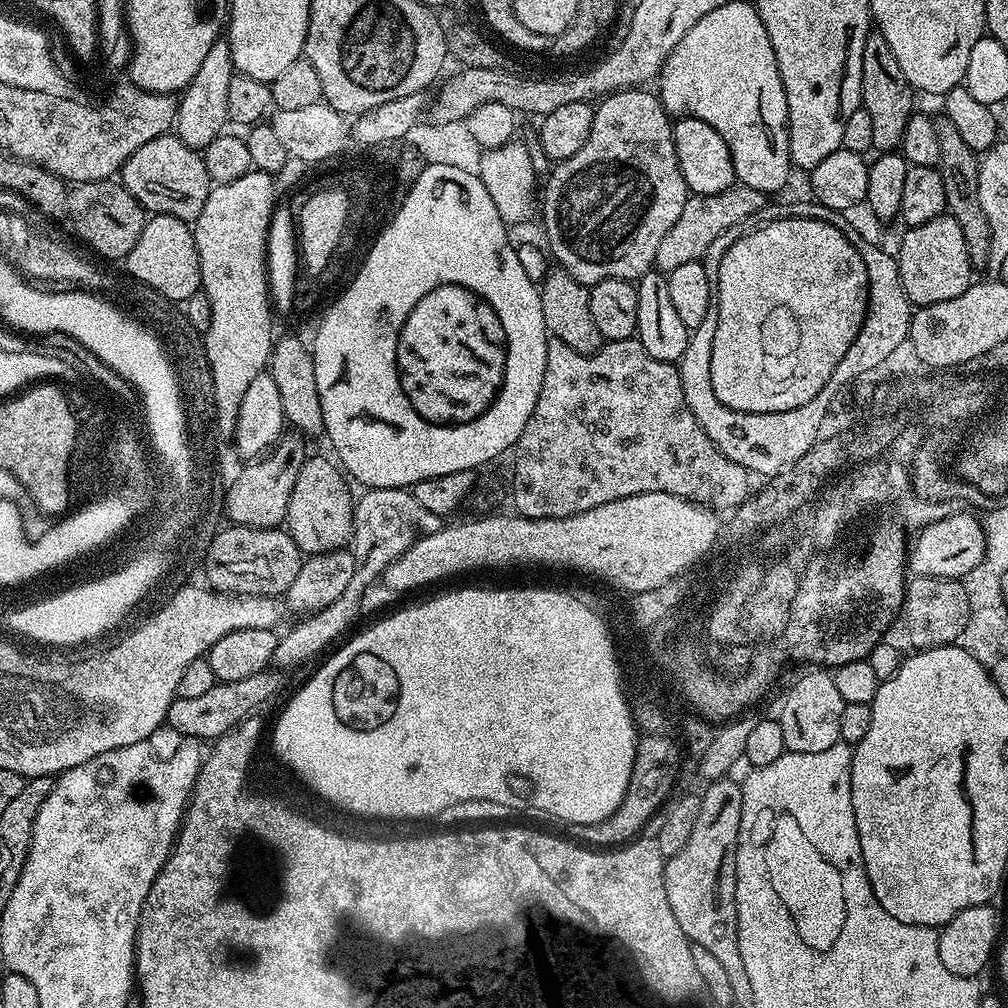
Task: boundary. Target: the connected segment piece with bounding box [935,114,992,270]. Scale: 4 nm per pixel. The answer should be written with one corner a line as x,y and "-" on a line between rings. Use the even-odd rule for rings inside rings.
939,115
936,119
938,130
939,162
937,168
942,174
942,182
945,183
947,211
955,218
962,229
963,238
966,239
967,254
973,269
985,269
988,265
990,250
990,226
982,213
981,203
978,202
978,174
980,163
977,153
970,150
963,137
959,135
954,124
945,115

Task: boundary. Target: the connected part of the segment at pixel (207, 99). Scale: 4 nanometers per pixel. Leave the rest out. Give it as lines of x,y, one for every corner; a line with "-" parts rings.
217,38
206,53
202,66
198,66
198,74
194,74
194,78
178,100
174,132
186,146
203,150
206,146
210,146
210,142
214,142
214,138
218,138
225,131
224,126
227,126
229,121
226,114
227,91
230,90
230,78
233,74
228,41

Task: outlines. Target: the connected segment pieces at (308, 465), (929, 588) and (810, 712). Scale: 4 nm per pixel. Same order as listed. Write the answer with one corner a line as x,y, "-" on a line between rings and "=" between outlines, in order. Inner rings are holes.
312,455
305,459
302,470
298,470
298,482
294,482
294,494
290,494
288,503
286,531
301,553
308,556
331,554
343,549
352,538
354,495
348,489
345,473
329,460
=
913,575
907,581
902,624
904,620
904,628
908,631
908,640
913,644
913,649
941,648
947,644
956,644
963,637
967,617
968,603
963,579
=
805,671
804,677
790,685
788,693
779,703
778,719
782,734
786,737
788,751
798,754
822,754
822,750
830,750
830,746
841,743
840,725
845,702
834,686
831,671

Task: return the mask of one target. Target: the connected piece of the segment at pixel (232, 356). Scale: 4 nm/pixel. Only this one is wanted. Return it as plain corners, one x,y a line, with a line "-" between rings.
253,170
229,184
215,185
206,198
206,206
202,206
202,214
194,222
196,249
200,255
200,282
212,311
210,328
203,333
202,339
210,362
210,374
214,374
214,404
220,406
220,425
225,438
235,433
242,397
250,382
269,367
272,355
274,307
269,295
266,253
269,224
278,200
276,192
278,188
271,175

